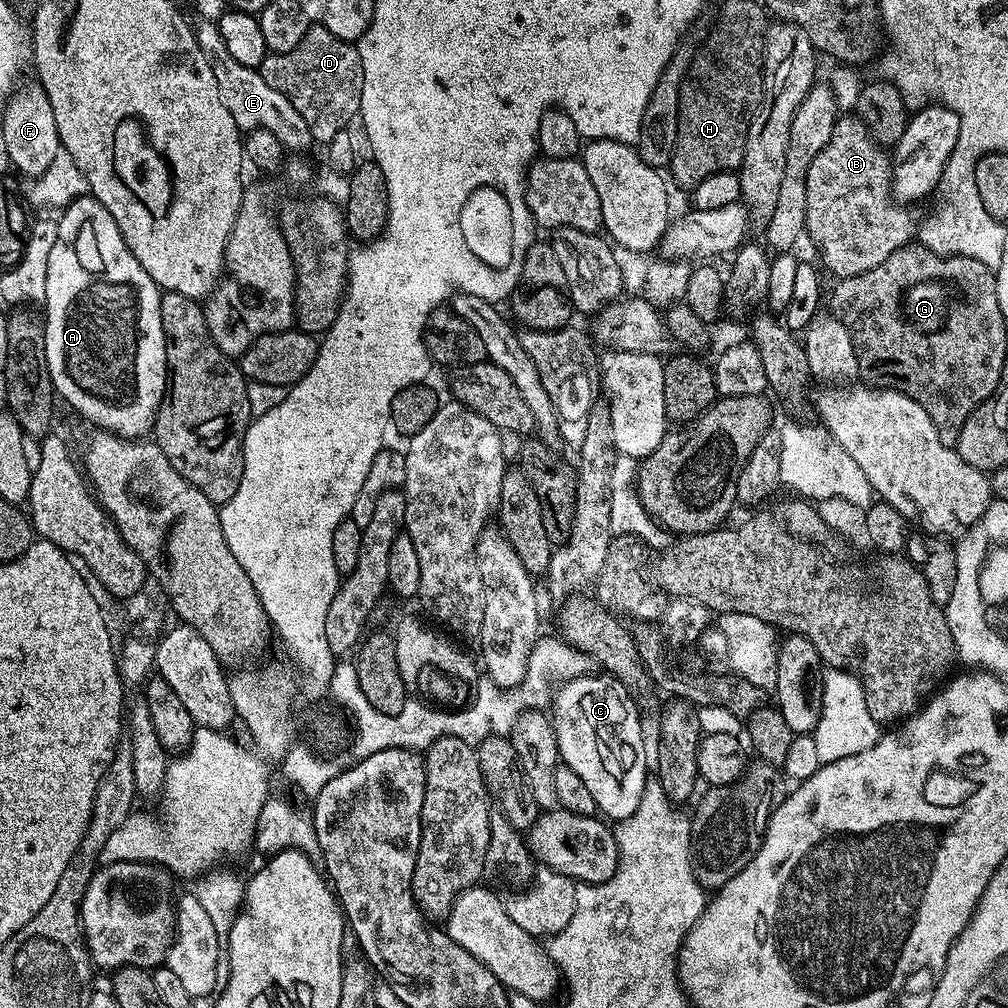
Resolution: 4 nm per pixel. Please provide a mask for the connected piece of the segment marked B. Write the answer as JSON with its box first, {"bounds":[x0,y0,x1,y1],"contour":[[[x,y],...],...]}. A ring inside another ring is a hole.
{"bounds":[806,114,914,278],"contour":[[[844,114],[839,117],[834,126],[834,134],[830,134],[830,142],[826,142],[826,146],[822,146],[822,150],[818,154],[818,158],[814,158],[814,162],[810,162],[810,174],[806,174],[806,229],[807,239],[812,239],[814,247],[820,251],[819,263],[829,268],[836,275],[836,278],[845,276],[857,276],[858,274],[866,274],[866,270],[874,270],[874,266],[878,266],[882,262],[886,262],[886,258],[890,258],[890,254],[894,254],[894,250],[898,250],[904,244],[909,243],[914,236],[914,220],[907,216],[900,207],[897,206],[892,196],[884,196],[884,176],[891,176],[890,163],[884,157],[885,149],[877,144],[872,134],[865,127],[864,121],[855,114]]]}

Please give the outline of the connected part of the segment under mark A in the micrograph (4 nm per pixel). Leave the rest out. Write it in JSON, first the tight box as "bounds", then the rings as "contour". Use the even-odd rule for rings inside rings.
{"bounds":[43,195,168,438],"contour":[[[91,195],[79,196],[59,213],[58,216],[58,238],[50,253],[49,273],[46,274],[45,296],[43,303],[48,304],[46,311],[45,326],[45,350],[46,362],[49,366],[49,377],[55,388],[55,395],[65,400],[76,412],[81,412],[92,424],[97,424],[97,429],[110,432],[114,436],[121,438],[144,438],[153,431],[156,422],[156,412],[160,408],[160,403],[164,401],[166,389],[168,387],[168,359],[166,358],[166,342],[162,334],[162,314],[160,313],[160,297],[162,290],[142,270],[138,258],[126,246],[122,234],[118,230],[118,222]]]}

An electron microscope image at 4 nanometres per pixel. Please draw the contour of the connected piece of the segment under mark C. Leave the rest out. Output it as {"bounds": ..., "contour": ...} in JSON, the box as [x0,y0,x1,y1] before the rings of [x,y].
{"bounds":[550,674,650,821],"contour":[[[611,674],[584,675],[565,680],[559,686],[561,688],[555,689],[554,699],[550,704],[550,719],[556,733],[559,759],[570,766],[570,770],[574,770],[574,774],[578,774],[582,782],[586,782],[590,794],[594,794],[597,809],[601,813],[605,812],[603,815],[609,821],[625,820],[638,808],[644,784],[650,778],[646,750],[642,750],[641,709],[636,709],[636,704],[628,693],[631,692],[629,685],[623,684]]]}

